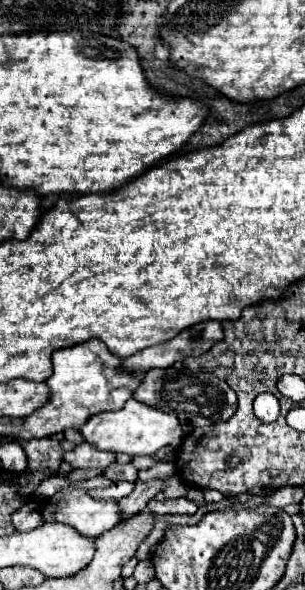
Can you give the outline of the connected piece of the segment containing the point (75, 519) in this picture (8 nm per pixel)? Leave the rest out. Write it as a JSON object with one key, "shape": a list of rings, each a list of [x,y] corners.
{"shape":[[[64,489],[46,503],[44,521],[70,523],[82,535],[98,537],[122,519],[118,501],[92,499],[84,489]]]}

